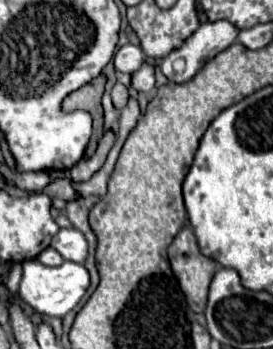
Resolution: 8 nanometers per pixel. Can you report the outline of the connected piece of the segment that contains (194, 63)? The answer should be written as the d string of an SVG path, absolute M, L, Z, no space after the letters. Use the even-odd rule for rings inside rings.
M226 20L206 22L178 50L170 52L162 60L160 70L172 82L188 82L210 58L214 58L218 52L222 52L230 44L234 44L236 36L238 36L238 28ZM178 58L182 58L186 62L186 68L180 74L176 74L172 70L172 62Z

